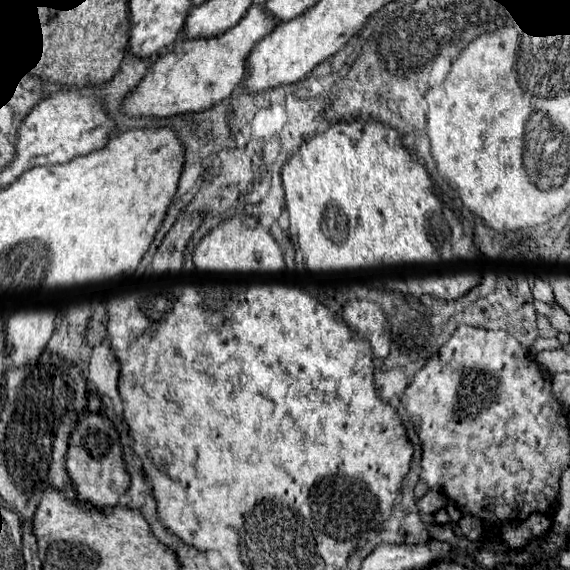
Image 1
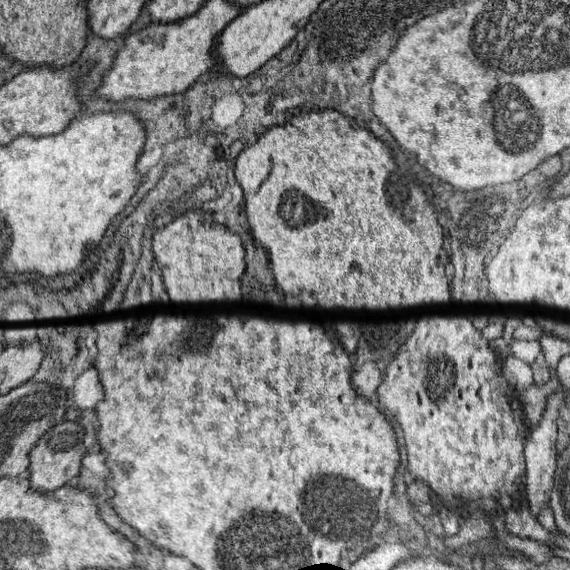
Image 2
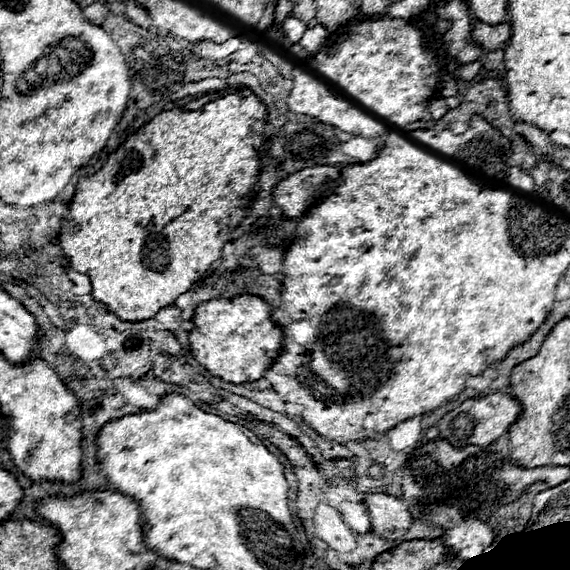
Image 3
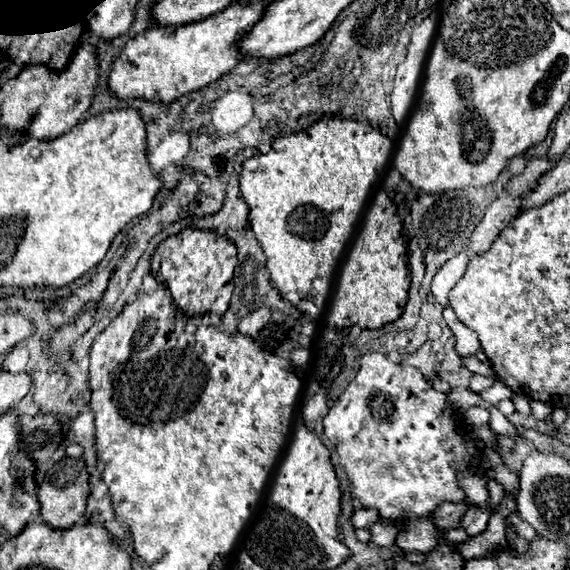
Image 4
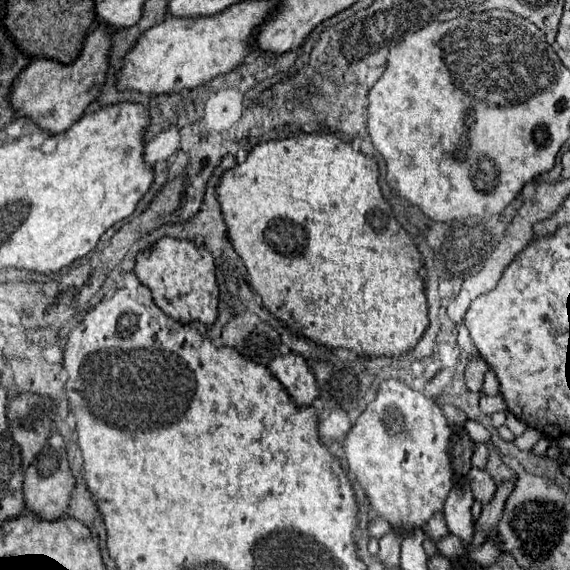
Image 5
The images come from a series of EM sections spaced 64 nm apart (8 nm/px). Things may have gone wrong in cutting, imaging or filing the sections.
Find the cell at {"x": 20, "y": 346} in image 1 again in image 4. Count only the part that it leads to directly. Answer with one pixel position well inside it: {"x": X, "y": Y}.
{"x": 0, "y": 393}

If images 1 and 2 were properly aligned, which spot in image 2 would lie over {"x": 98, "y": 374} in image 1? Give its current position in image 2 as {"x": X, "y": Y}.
{"x": 76, "y": 397}

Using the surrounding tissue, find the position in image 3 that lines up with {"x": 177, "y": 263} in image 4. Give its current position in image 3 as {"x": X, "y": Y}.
{"x": 231, "y": 356}

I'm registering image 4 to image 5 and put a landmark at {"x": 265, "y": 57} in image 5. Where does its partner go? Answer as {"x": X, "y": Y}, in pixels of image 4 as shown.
{"x": 278, "y": 50}

